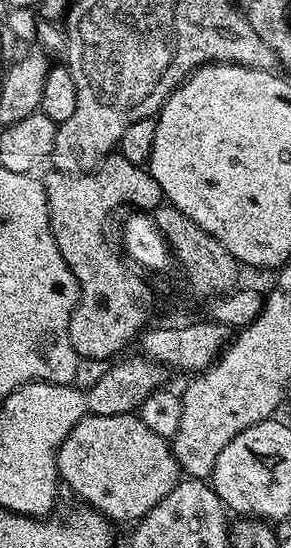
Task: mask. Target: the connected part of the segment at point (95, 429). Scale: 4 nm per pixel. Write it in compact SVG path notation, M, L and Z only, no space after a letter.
M136 413L130 415L85 415L82 421L78 421L78 425L74 425L74 429L68 434L66 441L62 441L60 452L58 453L58 469L60 470L63 486L65 488L69 487L69 489L80 498L77 500L83 501L87 506L91 507L93 511L99 511L105 519L115 521L117 524L119 524L118 522L124 523L127 519L132 519L131 521L143 519L144 516L152 512L154 505L158 505L158 501L162 501L173 491L182 478L181 469L178 464L176 464L176 458L172 452L169 440L154 433L154 431L150 429L150 426L144 424L141 416Z

